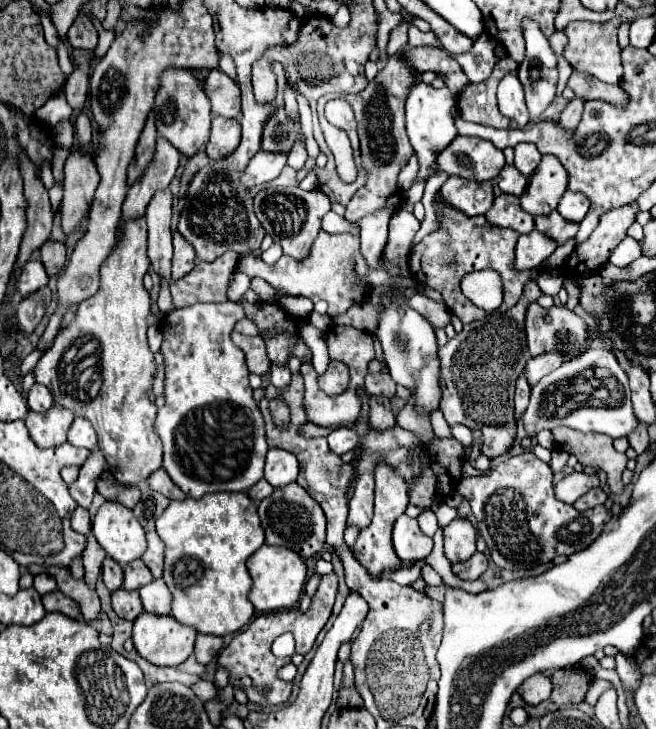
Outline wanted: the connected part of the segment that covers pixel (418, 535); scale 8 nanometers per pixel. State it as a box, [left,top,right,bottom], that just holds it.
[393,514,433,562]

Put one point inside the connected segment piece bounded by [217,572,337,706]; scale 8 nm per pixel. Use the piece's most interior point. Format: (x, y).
(249, 652)

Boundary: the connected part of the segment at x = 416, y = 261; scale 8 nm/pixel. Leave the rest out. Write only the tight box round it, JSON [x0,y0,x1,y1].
[409,202,529,324]

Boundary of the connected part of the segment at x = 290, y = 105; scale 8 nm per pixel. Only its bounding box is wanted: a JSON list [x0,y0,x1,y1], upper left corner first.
[284,85,299,120]

